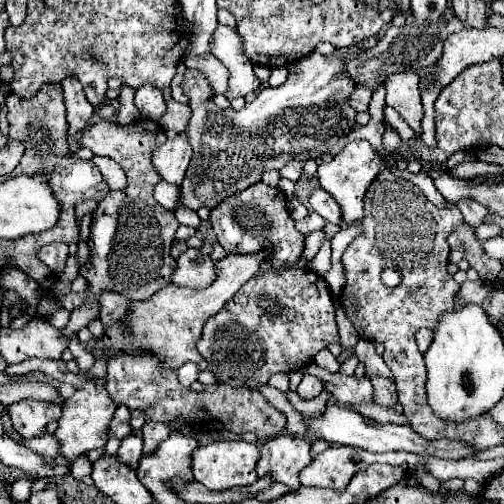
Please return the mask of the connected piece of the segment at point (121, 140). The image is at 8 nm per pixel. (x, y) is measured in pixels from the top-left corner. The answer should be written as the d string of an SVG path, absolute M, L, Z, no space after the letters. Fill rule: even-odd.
M137 119L125 127L119 127L111 121L95 121L83 131L79 147L85 145L95 155L117 161L127 175L127 187L121 191L111 191L93 211L91 233L87 239L91 251L89 265L83 265L79 271L89 281L89 297L79 309L71 313L71 319L63 329L65 337L77 333L81 327L87 327L89 321L99 317L99 303L95 299L99 291L109 289L127 295L133 301L143 301L171 283L171 273L175 271L171 247L179 223L173 211L163 209L153 199L153 187L159 181L159 173L151 165L153 149L165 141L167 137L161 125L145 119Z

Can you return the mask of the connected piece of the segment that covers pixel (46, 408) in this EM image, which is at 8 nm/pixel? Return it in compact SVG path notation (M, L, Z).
M21 399L7 407L13 431L21 437L39 437L45 433L49 421L57 421L61 417L61 407L49 401L35 401L35 399Z

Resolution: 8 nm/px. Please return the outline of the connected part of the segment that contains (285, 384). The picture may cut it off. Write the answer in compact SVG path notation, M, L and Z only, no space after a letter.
M275 373L275 375L267 381L267 385L269 385L269 387L275 387L275 389L279 389L279 391L287 391L287 389L289 389L289 377L287 377L287 373Z

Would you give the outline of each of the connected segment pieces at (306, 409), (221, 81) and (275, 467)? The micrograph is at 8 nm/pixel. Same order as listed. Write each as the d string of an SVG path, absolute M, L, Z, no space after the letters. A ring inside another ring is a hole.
M323 389L323 391L321 391L321 395L317 395L315 399L305 400L300 398L296 392L288 390L285 393L285 396L291 405L299 411L299 413L303 413L303 415L319 415L319 413L323 413L323 411L325 411L327 401L329 401L329 397L331 397L331 393L329 393L327 389Z
M212 54L190 57L184 60L187 68L197 69L201 71L209 81L215 93L225 93L227 91L227 69L223 67L223 63L219 63L219 59Z
M277 435L263 445L257 473L259 477L271 475L275 481L289 485L295 491L301 487L299 473L309 463L309 441L293 435Z

